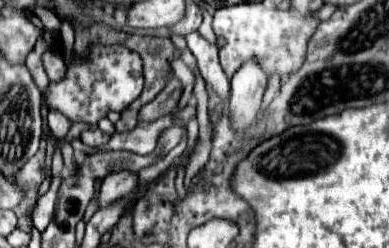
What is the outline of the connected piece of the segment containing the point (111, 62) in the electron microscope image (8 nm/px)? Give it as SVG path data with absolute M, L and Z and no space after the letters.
M123 45L91 49L91 59L75 59L75 65L67 67L67 75L59 83L51 83L47 91L47 105L59 109L71 121L97 123L109 111L123 111L143 91L143 67L141 57Z

